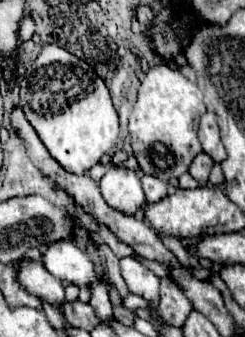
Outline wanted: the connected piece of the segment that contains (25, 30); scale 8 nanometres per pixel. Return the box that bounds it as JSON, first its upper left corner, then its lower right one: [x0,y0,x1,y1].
[18,18,34,42]

